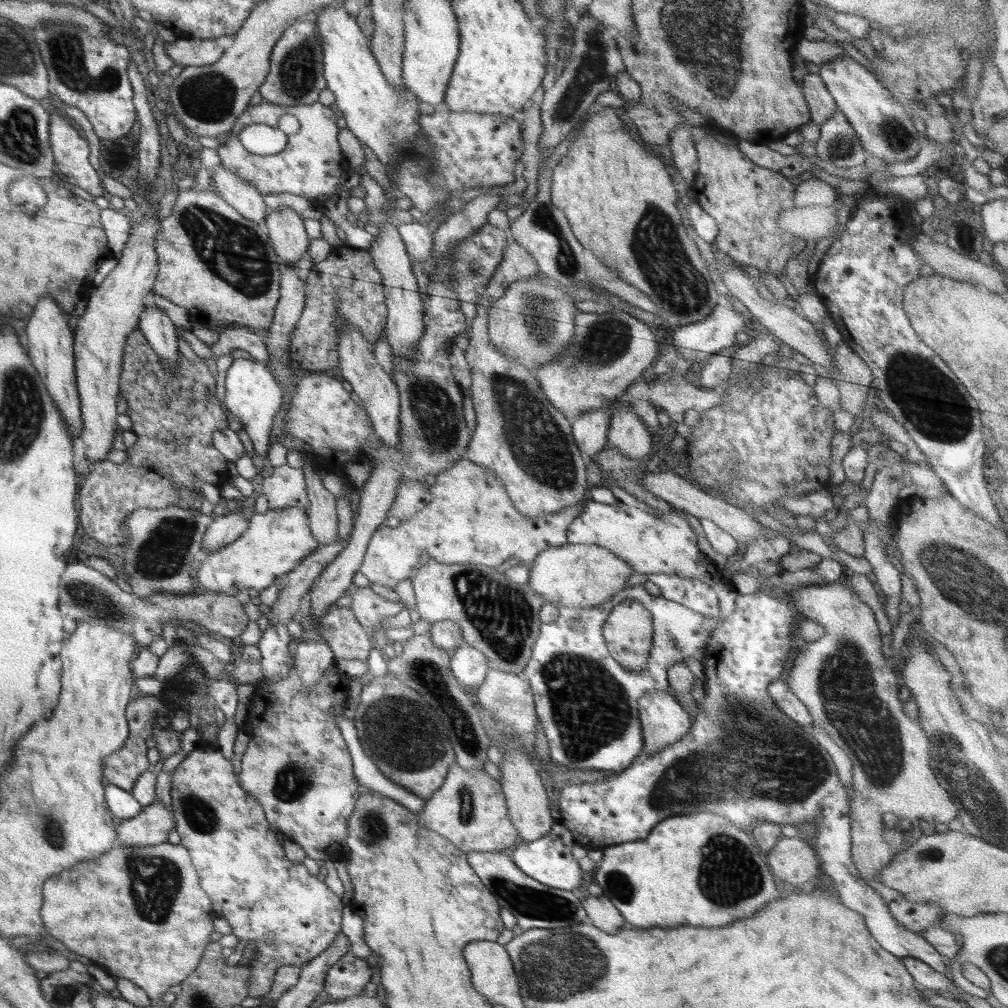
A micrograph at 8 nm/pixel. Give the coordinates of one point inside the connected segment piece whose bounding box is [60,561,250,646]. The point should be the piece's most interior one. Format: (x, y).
(85, 593)

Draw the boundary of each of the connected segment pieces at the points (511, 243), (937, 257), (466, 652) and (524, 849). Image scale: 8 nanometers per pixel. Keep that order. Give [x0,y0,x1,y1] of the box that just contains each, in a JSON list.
[[480,236,539,300],[909,233,1007,294],[449,642,490,687],[509,821,590,892]]

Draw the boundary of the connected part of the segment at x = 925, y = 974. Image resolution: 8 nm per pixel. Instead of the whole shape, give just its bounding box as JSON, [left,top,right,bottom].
[901,957,954,991]

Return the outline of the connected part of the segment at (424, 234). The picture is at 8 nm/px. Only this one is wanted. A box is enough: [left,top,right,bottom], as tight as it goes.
[397,219,433,302]

